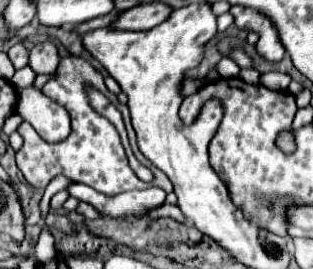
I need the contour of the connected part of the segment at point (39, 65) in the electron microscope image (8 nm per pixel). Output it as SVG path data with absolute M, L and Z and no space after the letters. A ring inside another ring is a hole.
M39 43L29 53L29 67L37 75L53 73L57 63L59 63L59 55L57 55L57 47L53 43Z

